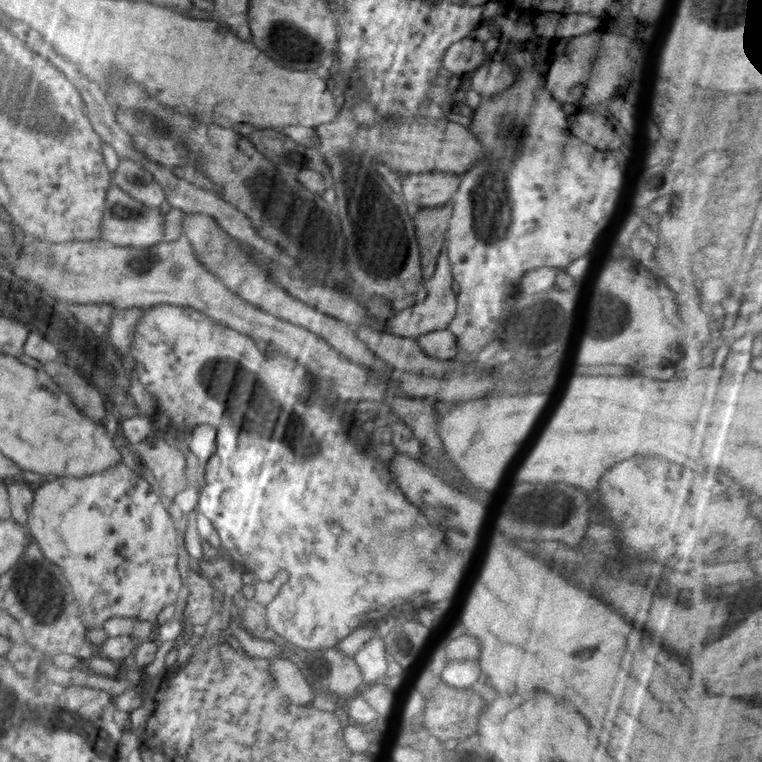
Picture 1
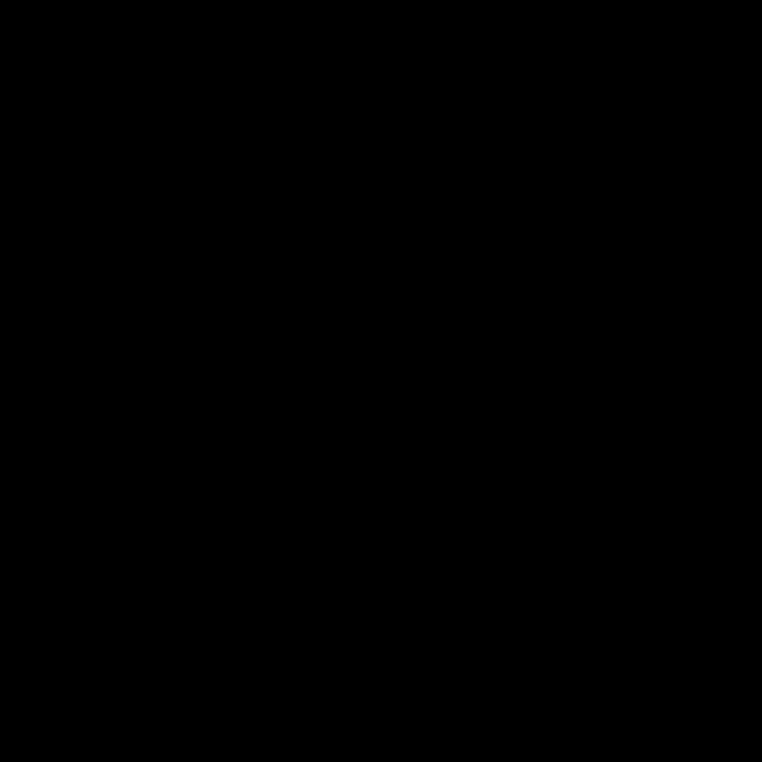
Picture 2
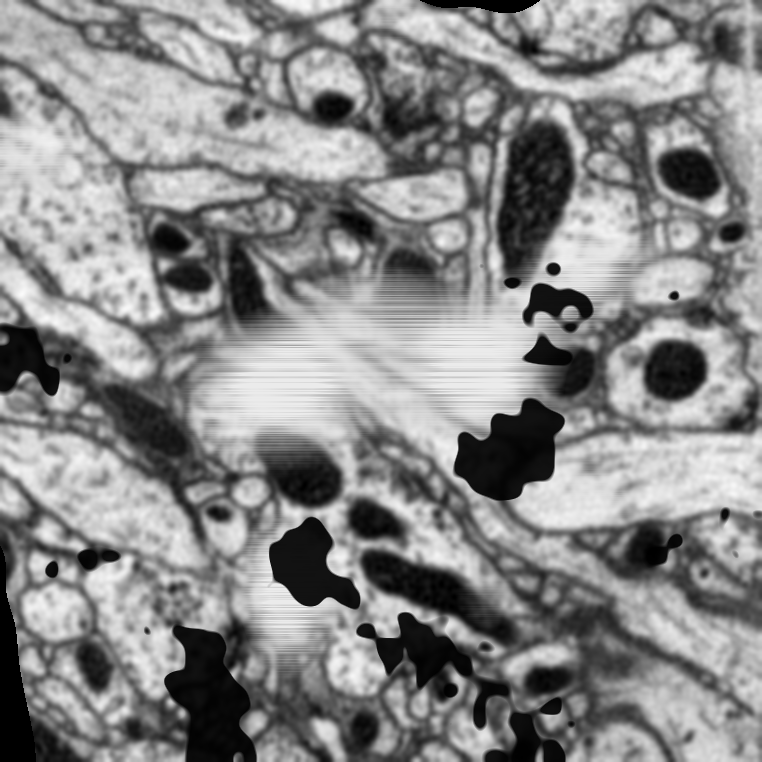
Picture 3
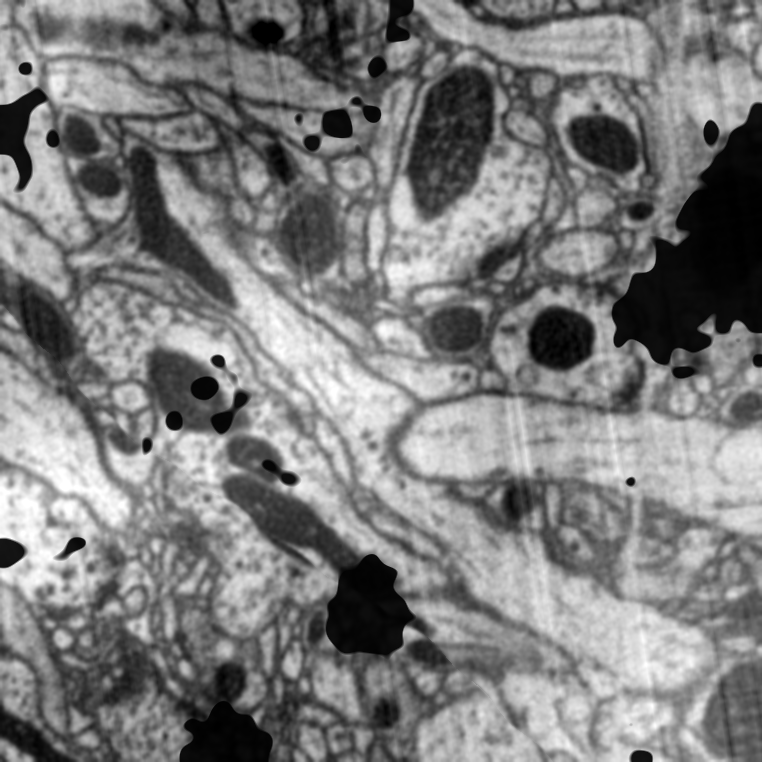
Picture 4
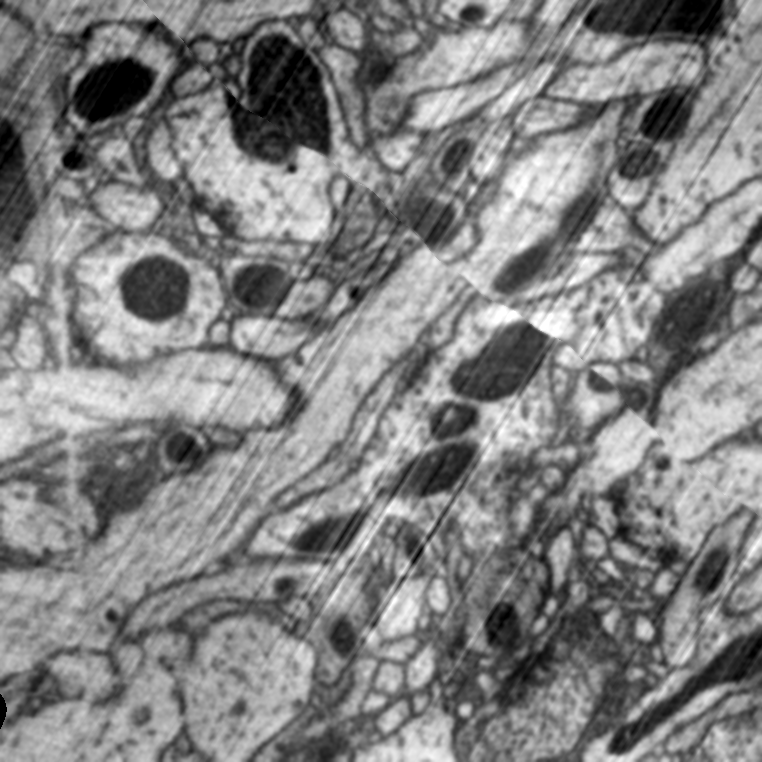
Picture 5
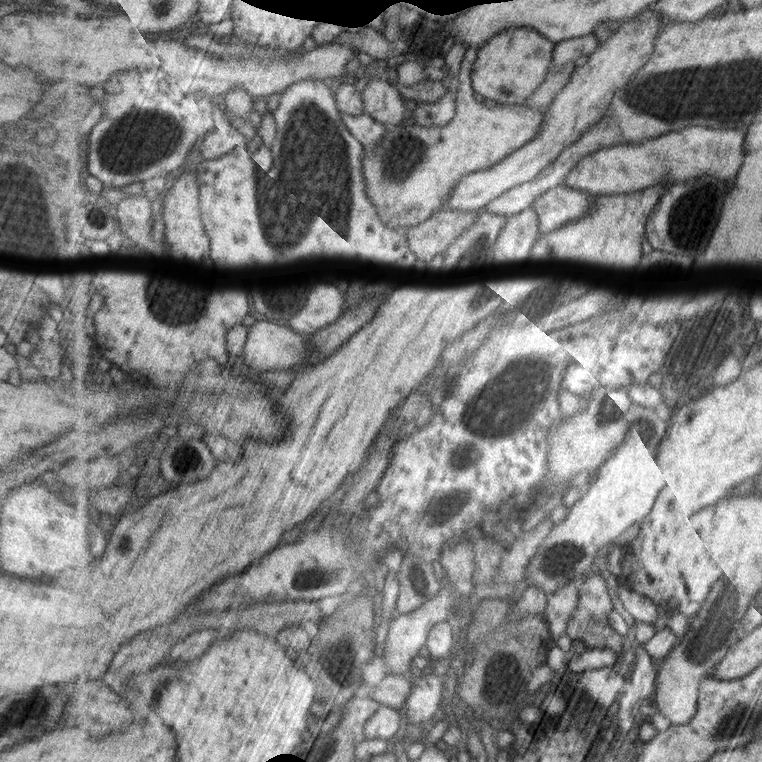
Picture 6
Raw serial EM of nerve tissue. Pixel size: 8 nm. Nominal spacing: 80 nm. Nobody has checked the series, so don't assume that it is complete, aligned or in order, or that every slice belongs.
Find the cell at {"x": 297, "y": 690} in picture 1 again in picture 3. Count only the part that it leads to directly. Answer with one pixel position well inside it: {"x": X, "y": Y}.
{"x": 330, "y": 733}

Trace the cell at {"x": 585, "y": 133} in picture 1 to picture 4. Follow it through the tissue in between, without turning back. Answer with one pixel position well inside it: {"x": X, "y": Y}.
{"x": 523, "y": 126}

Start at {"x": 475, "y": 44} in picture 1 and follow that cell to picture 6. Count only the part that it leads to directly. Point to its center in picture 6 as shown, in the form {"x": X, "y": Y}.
{"x": 380, "y": 101}

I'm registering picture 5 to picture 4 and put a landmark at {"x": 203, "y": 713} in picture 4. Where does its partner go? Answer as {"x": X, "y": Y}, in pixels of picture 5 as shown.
{"x": 526, "y": 652}

